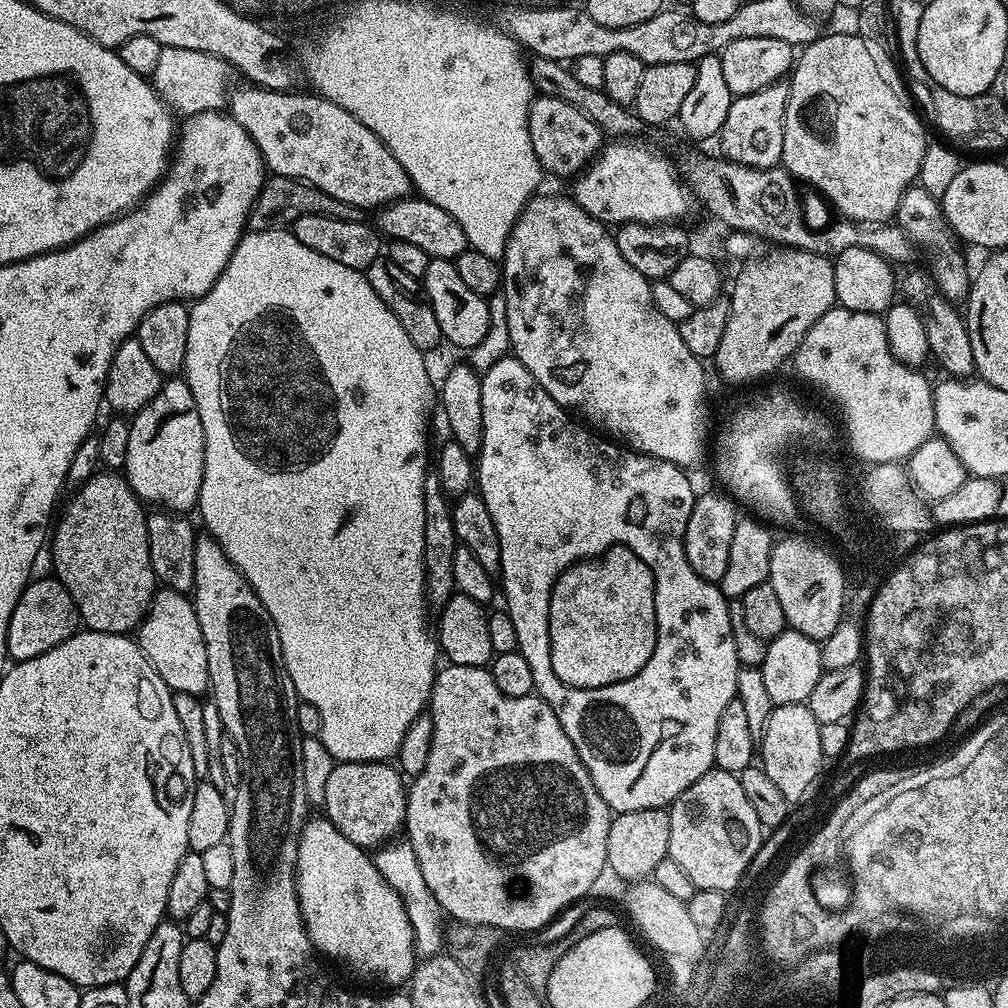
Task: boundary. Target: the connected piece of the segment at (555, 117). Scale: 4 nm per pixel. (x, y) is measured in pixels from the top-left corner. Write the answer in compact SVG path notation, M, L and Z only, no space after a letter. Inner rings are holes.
M537 95L533 99L528 111L528 129L541 169L545 173L553 172L556 176L572 178L583 172L596 159L602 147L600 127L590 122L582 110L576 110L570 106L570 102L562 102L558 98Z

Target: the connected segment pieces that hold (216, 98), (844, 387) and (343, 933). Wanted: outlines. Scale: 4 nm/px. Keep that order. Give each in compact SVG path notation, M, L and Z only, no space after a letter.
M164 47L162 58L158 58L158 70L154 70L150 83L169 108L190 117L199 112L215 112L229 103L228 72L230 66L217 56L198 50Z
M834 306L826 314L822 314L822 318L818 318L818 322L814 322L814 326L810 326L810 330L806 334L806 338L802 338L802 342L798 346L796 355L793 356L790 361L791 367L796 367L797 374L800 375L801 378L804 379L810 387L817 388L817 390L820 392L825 392L825 394L828 395L830 399L832 399L833 406L836 407L838 411L840 411L841 417L839 416L839 419L842 421L842 424L842 419L844 419L844 424L846 427L848 427L848 444L850 447L852 447L853 454L856 455L858 459L865 460L865 465L868 466L892 466L895 465L897 462L907 461L908 457L914 455L915 452L918 450L918 446L922 446L922 442L933 439L934 433L937 431L935 424L935 402L933 400L933 385L931 383L928 385L927 378L924 377L922 374L923 371L917 370L915 367L902 363L902 361L899 361L898 358L896 358L894 354L891 353L890 346L887 342L887 328L884 325L884 319L885 317L883 315L874 312L859 312L858 310L846 310L845 308Z
M323 814L313 815L304 821L304 829L298 838L298 862L296 863L296 893L300 899L300 916L304 919L304 925L308 931L308 937L312 940L312 945L316 947L317 953L321 957L329 956L332 960L337 960L340 964L345 964L352 972L357 972L364 980L377 980L380 984L392 984L388 986L404 986L411 981L412 972L418 963L416 947L414 946L414 934L416 931L410 926L410 916L406 914L406 908L402 898L388 882L382 878L382 874L376 866L375 859L365 849L359 848L346 834L342 834L334 827L328 817Z

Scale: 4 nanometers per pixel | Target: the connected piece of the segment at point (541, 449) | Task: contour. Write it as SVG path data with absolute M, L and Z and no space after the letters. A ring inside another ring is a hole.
M511 354L494 362L494 366L490 366L490 370L486 370L481 375L480 385L482 386L484 433L482 434L482 446L478 453L478 494L486 502L486 510L490 510L490 514L494 518L494 526L498 530L498 542L500 543L500 575L498 580L502 585L502 596L504 592L504 600L508 603L505 604L506 611L514 622L514 630L518 630L518 650L522 654L522 658L526 658L526 663L530 666L530 674L534 677L535 695L541 696L554 710L554 714L558 714L558 722L562 722L562 730L566 730L566 738L570 738L570 742L574 742L574 750L578 750L578 758L582 758L582 766L586 766L598 794L602 794L602 798L608 803L613 813L668 808L685 790L694 786L694 782L698 782L698 778L702 778L702 774L712 771L714 767L714 734L718 734L718 722L722 718L722 710L726 710L726 706L730 706L730 702L736 699L738 674L742 667L738 662L738 652L734 650L734 638L730 630L729 597L725 596L717 585L704 580L698 574L694 574L694 566L690 566L690 562L686 558L686 546L684 545L686 522L690 522L690 510L694 510L694 502L698 495L697 489L692 489L692 484L688 481L689 473L685 469L665 460L646 456L643 452L633 452L627 447L597 434L591 427L585 426L579 419L573 418L560 407L558 402L554 402L554 398L550 398L550 394L546 394L546 390L542 390L542 386L538 386L538 378L534 378L534 374L530 374L530 370L526 370L526 366L522 366L522 362L518 362ZM613 545L628 547L653 572L653 580L656 583L656 614L659 632L657 646L650 660L628 680L618 681L617 684L602 686L598 689L571 688L564 685L559 680L558 675L554 674L554 667L552 667L550 660L552 588L567 568L585 558L597 557Z

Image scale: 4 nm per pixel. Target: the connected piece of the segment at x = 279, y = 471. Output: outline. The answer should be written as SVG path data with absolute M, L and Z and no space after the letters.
M271 228L271 229L270 229L270 230L258 230L258 231L257 231L257 232L253 232L253 231L251 231L251 230L248 230L248 231L245 231L245 233L244 233L244 235L243 235L243 236L241 236L241 237L240 237L240 241L239 241L239 242L238 242L238 246L237 246L237 247L236 247L236 249L234 249L234 251L233 251L233 252L232 252L232 257L231 257L231 258L230 258L230 262L229 262L229 263L228 263L228 264L227 264L227 265L226 265L226 266L225 266L225 268L224 268L224 269L223 269L223 270L222 270L222 274L221 274L221 275L220 275L220 277L219 277L219 278L218 278L218 282L214 282L214 286L210 286L210 290L209 290L209 291L208 291L208 292L207 292L207 293L206 293L206 294L205 294L205 296L202 296L202 297L199 297L199 299L197 299L197 300L196 300L196 301L195 301L195 303L193 303L193 304L192 304L192 305L191 305L191 308L190 308L190 311L189 311L189 313L188 313L188 318L189 318L189 333L188 333L188 335L186 335L186 354L185 354L185 362L184 362L184 366L183 366L183 369L182 369L182 376L183 376L183 379L185 379L185 380L187 380L187 381L188 381L188 385L189 385L189 386L190 386L190 394L194 394L194 402L198 402L198 418L202 418L202 434L203 434L203 435L204 435L204 477L203 477L203 478L202 478L202 490L201 490L201 491L200 491L200 502L199 502L199 505L198 505L198 513L199 513L199 512L200 512L200 516L201 516L201 518L202 518L202 519L204 519L204 524L205 524L205 526L206 526L206 527L208 527L208 530L206 530L206 532L207 532L207 535L208 535L208 536L209 536L209 537L211 537L211 538L212 538L212 539L213 539L213 540L216 540L216 542L217 542L217 544L218 544L218 546L220 546L220 547L221 547L221 548L222 548L222 550L223 550L223 551L224 551L224 552L225 552L225 556L226 556L226 558L228 558L228 559L229 559L229 560L230 560L230 562L231 562L231 563L232 563L232 564L233 564L233 565L234 565L234 566L235 566L235 567L236 567L236 568L237 568L237 569L238 569L238 571L240 571L240 572L241 572L241 574L242 574L242 575L243 575L243 576L244 576L244 578L245 578L245 580L246 580L246 582L247 582L247 583L248 583L248 584L249 584L249 585L250 585L250 587L252 587L252 588L253 588L253 590L254 590L254 594L258 594L258 598L259 598L259 599L260 599L260 601L261 601L261 602L262 602L262 606L266 606L266 610L267 610L267 611L268 611L268 613L269 613L269 614L270 614L270 618L271 618L271 619L272 619L272 621L273 621L273 622L274 622L274 626L275 626L275 627L276 627L276 629L277 629L277 630L278 630L278 638L279 638L279 639L280 639L280 645L281 645L281 646L282 646L282 658L283 658L283 659L284 659L284 665L285 665L285 666L286 666L286 670L287 670L287 671L288 671L288 673L289 673L289 674L290 674L290 682L294 682L294 690L295 690L295 691L296 691L296 694L297 694L297 697L299 697L299 699L300 699L300 700L301 700L301 701L303 701L303 703L306 703L306 704L309 704L309 705L310 705L310 706L314 706L314 707L315 707L315 708L316 708L316 709L317 709L317 710L318 710L318 714L319 714L319 715L320 715L320 716L321 716L321 718L322 718L322 730L321 730L321 731L320 731L320 735L319 735L319 737L318 737L318 740L319 740L319 743L320 743L320 742L322 742L322 743L324 743L324 748L325 748L325 750L326 750L326 751L328 751L328 752L329 752L329 754L330 754L330 755L332 755L332 756L333 756L333 757L332 757L332 758L331 758L331 759L332 759L332 760L333 760L333 761L336 761L336 762L339 762L339 763L341 763L341 764L345 764L345 763L346 763L346 762L378 762L378 763L379 763L379 764L383 764L383 763L385 763L385 762L388 762L388 761L391 761L391 760L392 760L392 759L393 759L393 758L396 758L396 757L399 757L399 754L400 754L400 747L401 747L401 746L402 746L402 738L406 738L406 730L410 730L410 722L414 722L414 718L418 718L418 717L419 717L419 716L423 716L423 715L425 715L425 712L426 712L426 709L427 709L427 708L428 708L428 707L429 707L429 704L430 704L430 701L431 701L431 698L432 698L432 687L433 687L433 686L434 686L434 680L435 680L435 678L436 678L436 673L437 673L437 671L438 671L438 663L437 663L437 664L436 664L436 659L437 659L437 660L438 660L438 661L439 661L439 660L440 660L440 659L441 659L441 656L442 656L442 653L441 653L441 650L440 650L440 646L439 646L439 643L438 643L438 641L437 641L437 639L436 639L436 633L435 633L435 631L434 631L434 628L433 628L433 625L432 625L432 624L431 624L431 623L430 623L430 624L429 624L429 625L428 625L428 612L429 612L429 613L430 613L430 608L429 608L429 605L428 605L428 604L427 604L427 603L426 603L426 585L425 585L425 582L424 582L424 547L425 547L425 546L426 546L426 506L425 506L425 505L424 505L424 480L425 480L425 478L427 478L427 476L429 476L429 475L430 475L430 458L429 458L429 462L428 462L428 411L430 411L430 410L431 410L431 408L432 408L432 404L433 404L433 408L434 408L434 384L433 384L433 388L432 388L432 380L431 380L431 378L430 378L430 377L428 377L428 368L427 368L427 366L426 366L426 365L424 365L424 360L426 360L426 356L425 356L425 353L423 353L423 352L421 352L421 351L420 351L420 348L419 348L419 347L418 347L418 346L414 346L414 342L410 342L410 338L409 338L409 336L408 336L408 335L406 335L406 330L402 330L402 322L398 322L398 318L394 318L394 310L390 310L390 306L386 306L386 302L382 302L382 298L378 298L378 294L374 294L374 286L370 286L370 282L369 282L369 281L368 281L368 278L367 278L367 275L365 275L365 273L364 273L364 272L363 272L363 271L361 271L361 269L358 269L358 268L351 268L351 267L350 267L350 266L342 266L342 262L334 262L334 258L326 258L326 254L318 254L318 250L310 250L310 246L306 246L306 245L304 245L304 243L303 243L303 242L298 242L298 238L294 238L294 234L293 234L293 233L292 233L292 232L291 232L291 231L290 231L290 230L289 230L289 229L288 229L288 228Z

